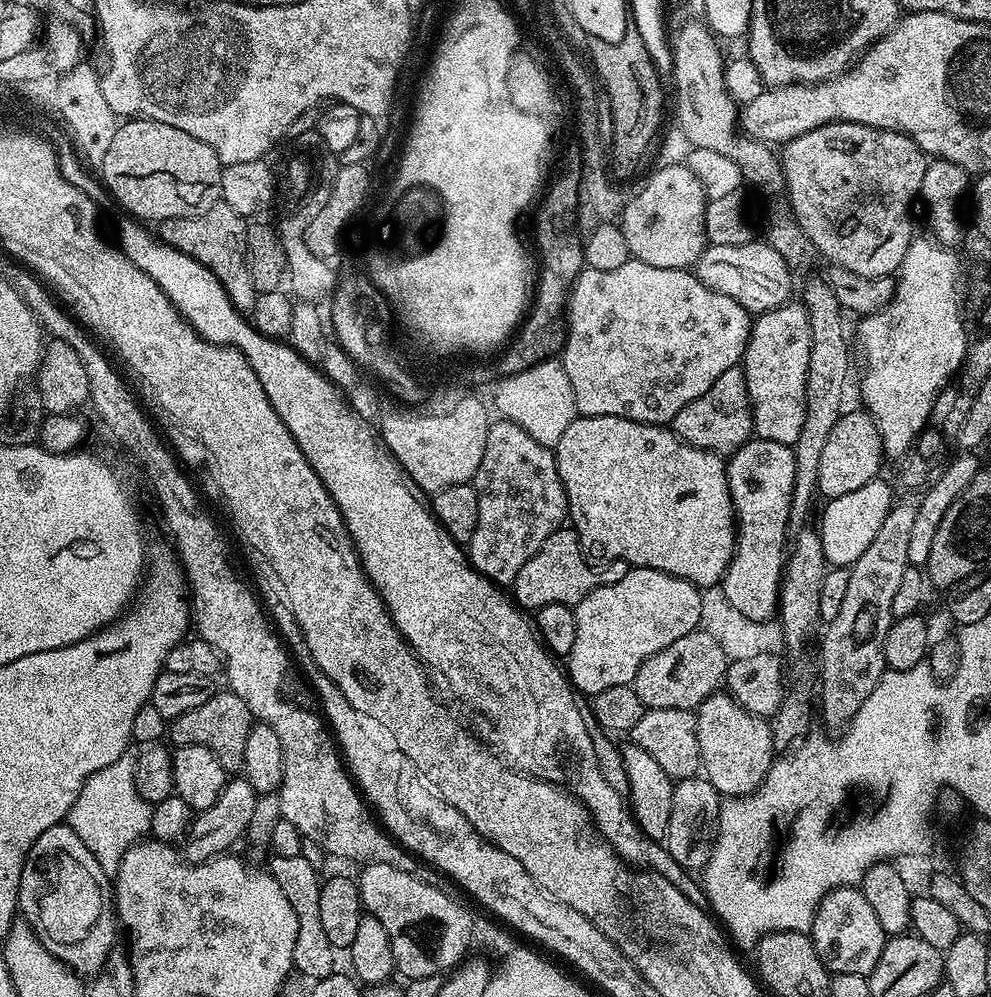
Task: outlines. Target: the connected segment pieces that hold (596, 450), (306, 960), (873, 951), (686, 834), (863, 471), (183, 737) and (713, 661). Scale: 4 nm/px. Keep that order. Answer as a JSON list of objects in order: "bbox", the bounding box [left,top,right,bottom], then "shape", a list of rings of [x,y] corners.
[{"bbox":[554,415,738,590],"shape":[[[578,415],[576,420],[570,422],[570,426],[563,431],[562,438],[558,439],[554,451],[556,453],[558,474],[562,478],[562,486],[568,499],[567,519],[570,521],[571,527],[576,529],[580,539],[580,548],[584,551],[585,556],[595,557],[594,554],[597,548],[602,555],[608,556],[604,558],[609,561],[623,560],[625,565],[633,568],[662,570],[674,578],[689,580],[695,588],[701,590],[715,589],[723,581],[728,564],[732,560],[732,551],[736,549],[738,528],[734,523],[731,492],[728,489],[728,470],[725,461],[717,453],[690,446],[687,442],[681,440],[668,426],[643,424],[626,418],[618,418],[617,416],[581,415]]]},{"bbox":[269,854,338,981],"shape":[[[274,854],[270,858],[269,875],[272,875],[278,882],[278,886],[281,887],[283,894],[289,899],[290,906],[294,907],[294,912],[298,916],[298,939],[294,944],[294,958],[292,959],[295,971],[313,981],[333,975],[338,954],[327,938],[322,918],[319,917],[322,883],[321,877],[318,878],[319,871],[300,854],[289,858],[282,858]]]},{"bbox":[810,887,886,977],"shape":[[[859,887],[835,888],[820,900],[810,933],[818,958],[832,974],[862,974],[869,977],[882,954],[886,937],[870,902]]]},{"bbox":[666,774,721,870],"shape":[[[703,774],[673,783],[670,798],[670,830],[666,847],[673,855],[674,861],[682,867],[700,870],[712,857],[712,841],[716,835],[716,826],[720,822],[721,803],[720,791]]]},{"bbox":[818,411,886,500],"shape":[[[845,411],[838,418],[834,430],[830,430],[830,439],[822,450],[822,459],[818,462],[819,495],[833,500],[842,494],[850,494],[866,486],[866,482],[877,479],[881,475],[880,467],[886,464],[882,438],[878,434],[878,426],[867,411]]]},{"bbox":[166,690,254,774],"shape":[[[218,690],[213,696],[206,702],[202,702],[202,706],[197,706],[194,710],[189,710],[187,714],[182,714],[178,718],[174,718],[167,725],[166,728],[166,736],[170,741],[173,740],[173,745],[179,746],[182,744],[193,744],[194,746],[206,746],[206,750],[210,750],[210,754],[214,754],[214,758],[218,758],[218,762],[222,762],[222,766],[224,767],[225,772],[229,774],[236,774],[243,769],[244,759],[246,758],[246,737],[250,735],[250,730],[252,729],[254,723],[254,718],[250,714],[250,706],[246,706],[246,702],[242,702],[242,698],[238,698],[238,694],[234,694],[230,690]]]},{"bbox":[631,630,729,710],"shape":[[[697,630],[682,634],[678,642],[670,642],[666,650],[658,650],[658,654],[646,658],[631,685],[638,698],[642,698],[645,709],[695,710],[725,683],[729,663],[722,646],[710,634]]]}]

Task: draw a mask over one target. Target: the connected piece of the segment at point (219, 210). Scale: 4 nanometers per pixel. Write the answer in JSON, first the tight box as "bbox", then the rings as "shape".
{"bbox":[154,203,257,314],"shape":[[[218,203],[210,210],[197,216],[183,216],[159,221],[154,232],[160,243],[168,244],[174,250],[202,262],[222,282],[230,302],[241,314],[254,310],[257,298],[256,277],[250,263],[250,236],[244,233],[245,221],[226,203]]]}

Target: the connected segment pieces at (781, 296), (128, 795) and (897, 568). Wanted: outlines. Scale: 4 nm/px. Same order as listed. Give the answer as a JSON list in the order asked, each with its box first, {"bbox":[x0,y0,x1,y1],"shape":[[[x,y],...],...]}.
[{"bbox":[694,242,793,314],"shape":[[[766,242],[751,244],[709,244],[694,265],[698,279],[710,290],[718,290],[718,294],[726,294],[726,298],[734,298],[749,314],[769,312],[778,306],[789,303],[792,292],[793,269],[784,261],[782,254],[774,250]]]},{"bbox":[66,754,152,874],"shape":[[[126,754],[118,758],[118,762],[110,762],[110,766],[95,772],[84,783],[68,812],[66,823],[72,827],[74,834],[78,834],[78,838],[82,838],[82,842],[86,842],[104,871],[112,874],[120,859],[149,835],[151,817],[152,805],[140,797],[134,786],[134,759]]]},{"bbox":[818,503,916,729],"shape":[[[893,503],[890,514],[886,514],[886,522],[882,522],[874,542],[866,546],[862,558],[850,565],[850,583],[838,610],[838,618],[827,621],[823,629],[825,632],[824,641],[820,644],[818,708],[819,711],[820,708],[824,711],[824,720],[832,728],[847,729],[862,702],[870,698],[870,694],[884,677],[886,630],[890,630],[894,619],[894,593],[902,582],[902,574],[906,574],[910,567],[908,547],[916,507],[915,503]]]}]

